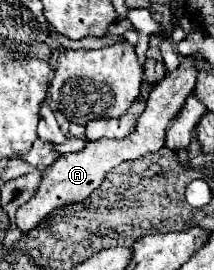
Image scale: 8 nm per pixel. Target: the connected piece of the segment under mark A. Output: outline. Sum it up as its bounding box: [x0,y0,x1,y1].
[16,57,198,233]

